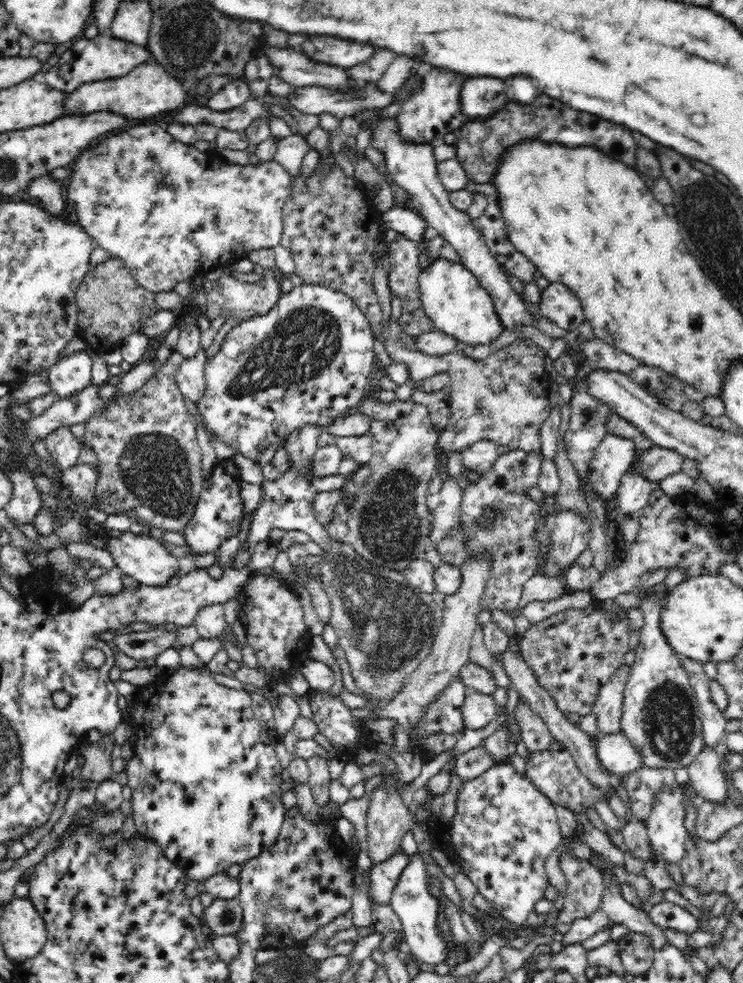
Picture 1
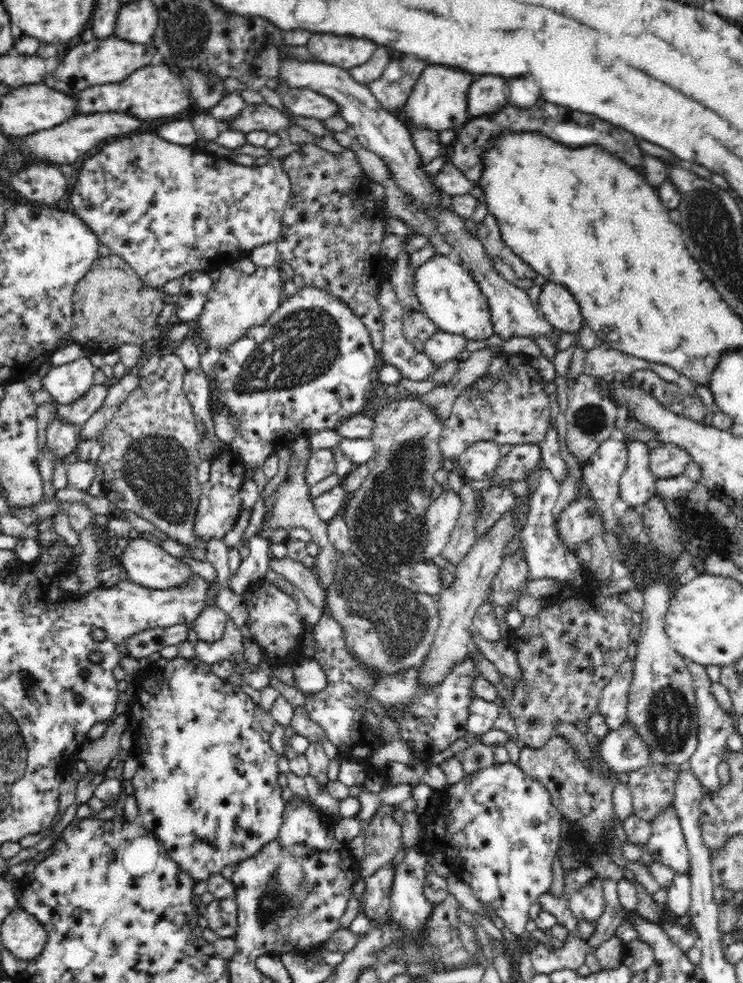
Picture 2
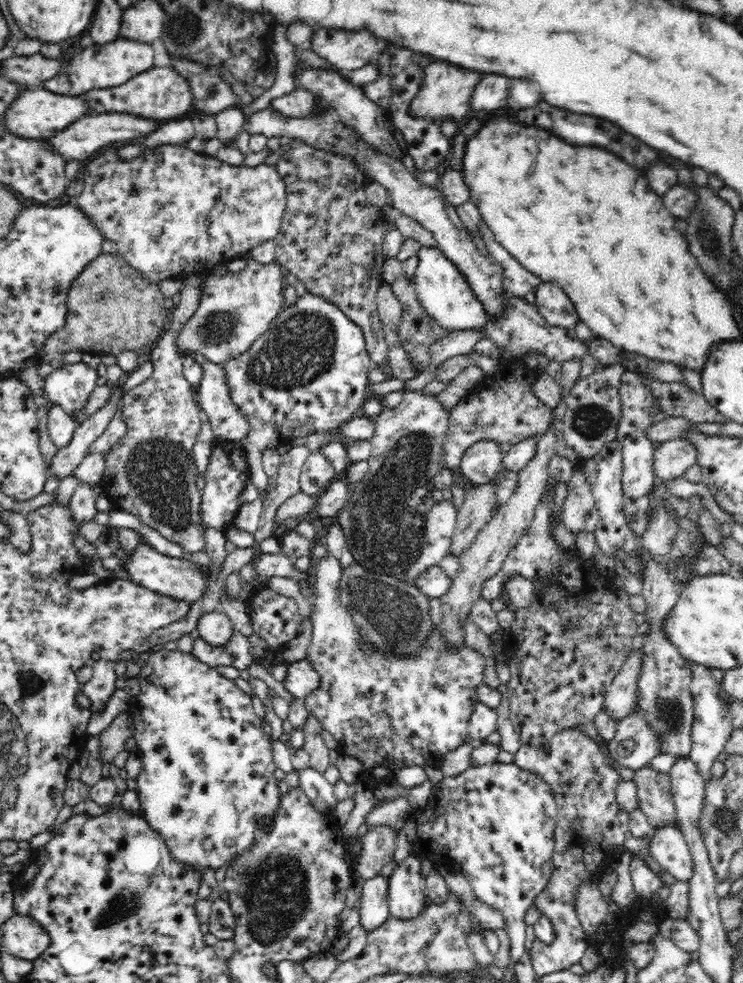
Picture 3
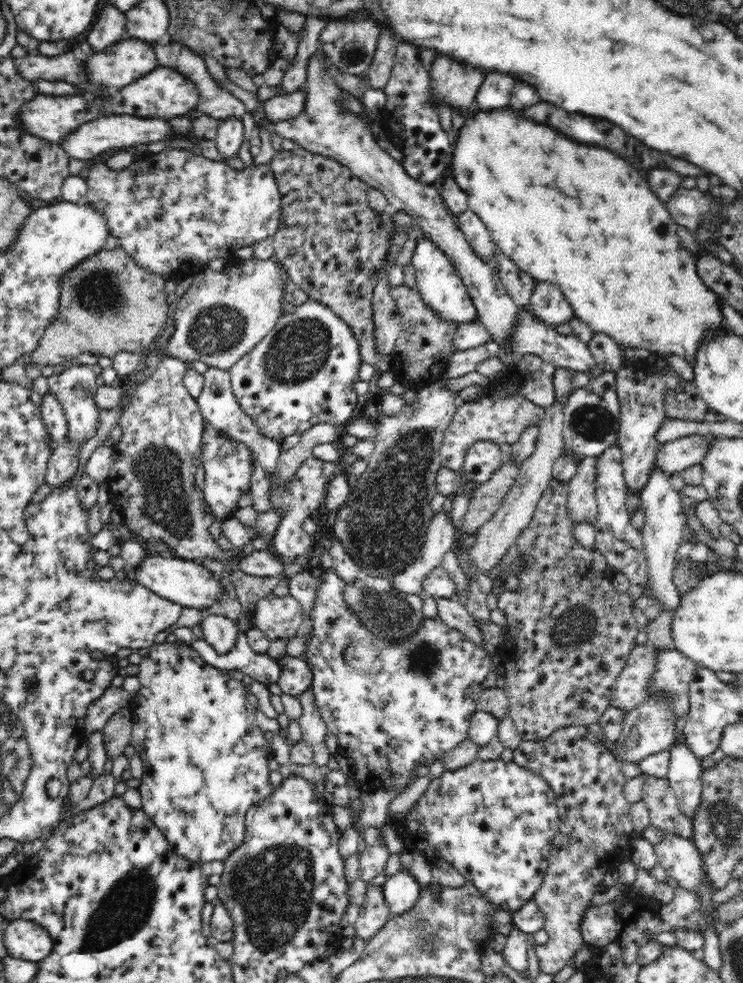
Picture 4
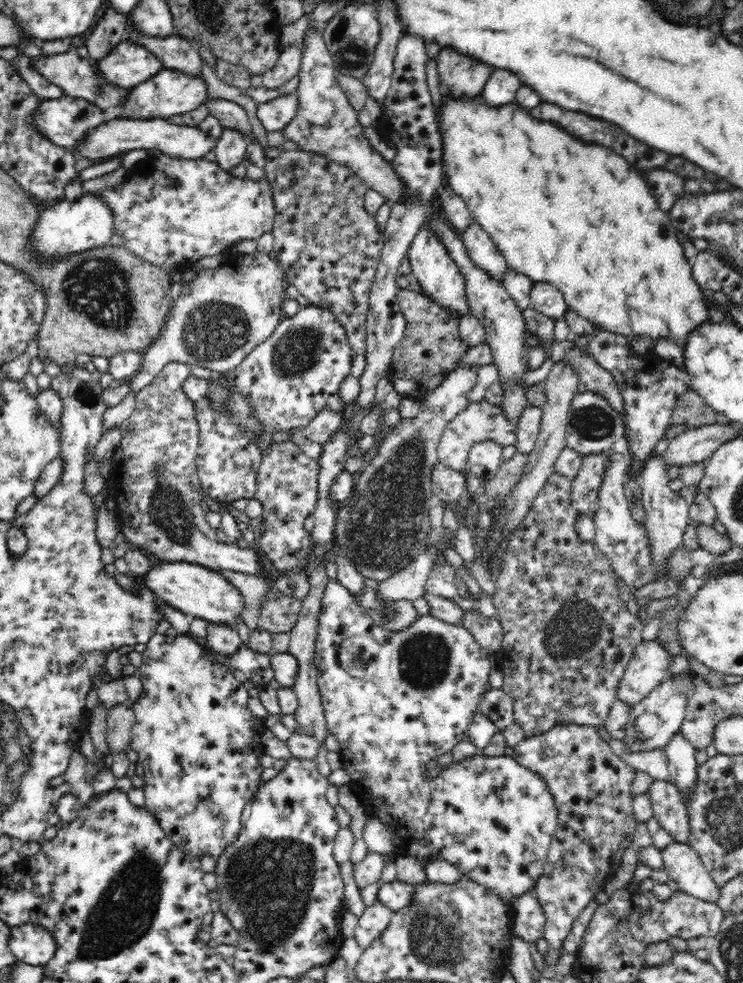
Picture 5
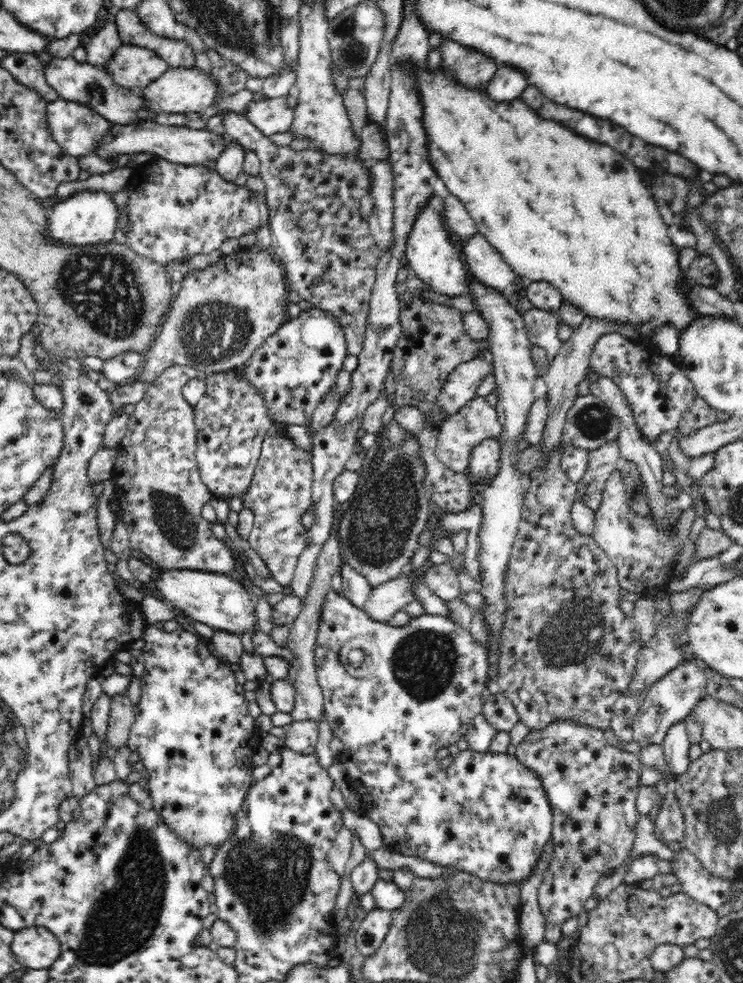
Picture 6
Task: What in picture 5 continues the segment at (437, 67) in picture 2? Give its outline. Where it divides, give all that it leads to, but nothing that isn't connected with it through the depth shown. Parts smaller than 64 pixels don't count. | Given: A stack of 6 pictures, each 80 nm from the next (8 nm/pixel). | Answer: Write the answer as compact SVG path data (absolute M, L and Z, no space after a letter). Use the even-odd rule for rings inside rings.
M444 46L437 55L440 87L452 97L475 98L481 95L492 68L462 56L455 48Z

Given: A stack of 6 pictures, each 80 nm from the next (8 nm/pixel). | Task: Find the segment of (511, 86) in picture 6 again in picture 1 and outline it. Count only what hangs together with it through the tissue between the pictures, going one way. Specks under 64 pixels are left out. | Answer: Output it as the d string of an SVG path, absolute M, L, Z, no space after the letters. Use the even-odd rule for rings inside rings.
M468 78L461 96L467 118L481 119L494 115L509 103L506 86L500 78Z

